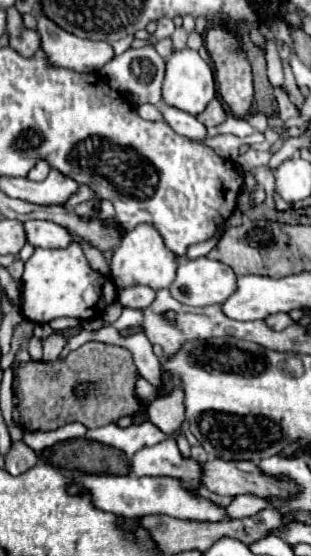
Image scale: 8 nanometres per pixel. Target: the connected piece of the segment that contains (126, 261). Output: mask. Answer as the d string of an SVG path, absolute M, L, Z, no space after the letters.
M137 224L133 230L123 232L123 240L111 258L111 278L115 284L125 284L125 286L147 284L153 290L159 290L167 288L175 280L177 266L179 266L179 256L165 246L157 228L153 224Z

